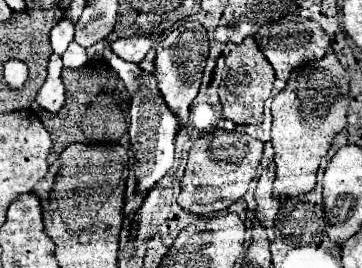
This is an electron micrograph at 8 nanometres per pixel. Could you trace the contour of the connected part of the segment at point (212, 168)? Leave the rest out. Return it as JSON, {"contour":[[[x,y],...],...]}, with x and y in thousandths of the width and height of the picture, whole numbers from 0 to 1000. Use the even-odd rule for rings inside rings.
{"contour":[[[597,481],[580,519],[547,519],[525,571],[514,653],[503,660],[503,713],[492,765],[536,802],[580,802],[591,787],[630,780],[646,750],[674,735],[691,675],[707,653],[707,623],[724,601],[724,526],[669,504],[657,489]]]}

